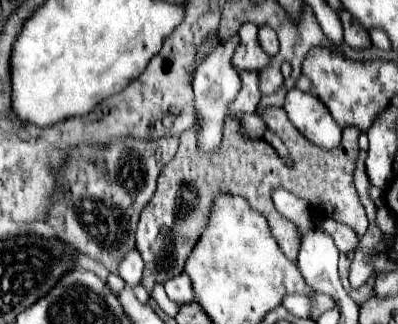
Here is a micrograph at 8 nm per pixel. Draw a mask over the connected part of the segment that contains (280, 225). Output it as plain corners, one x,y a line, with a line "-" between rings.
281,107
263,109
261,117
267,121
269,129
277,137
281,137
281,141
287,145
289,155
293,159
293,167
287,167
269,143
263,143
261,139
243,137
239,131
239,121
233,117
225,119
221,145
219,149
211,153
205,153
199,149
197,127
181,133
179,151
173,157
173,161
163,167
159,181
157,181
157,191
153,199
143,207
139,215
137,231
135,231
137,251
141,253
145,261
145,271
143,271
143,281
141,281
145,287
153,287
155,283
163,283
183,273
185,259
189,257
189,251
197,243
207,223
209,207
217,193
243,195
255,211
267,217
273,237
277,239
279,247
291,261
295,261
299,253
299,229
293,221
279,215
277,209
273,207
271,191
275,187
293,191
297,197
307,199
313,207
325,209
327,217
353,227
353,231
359,237
365,235
367,217
353,187
353,169
355,169
357,155
359,155
359,145
357,145
359,131
355,127
347,127
343,133
341,145
333,151
325,151
325,149
315,147
311,141
307,141
289,123

